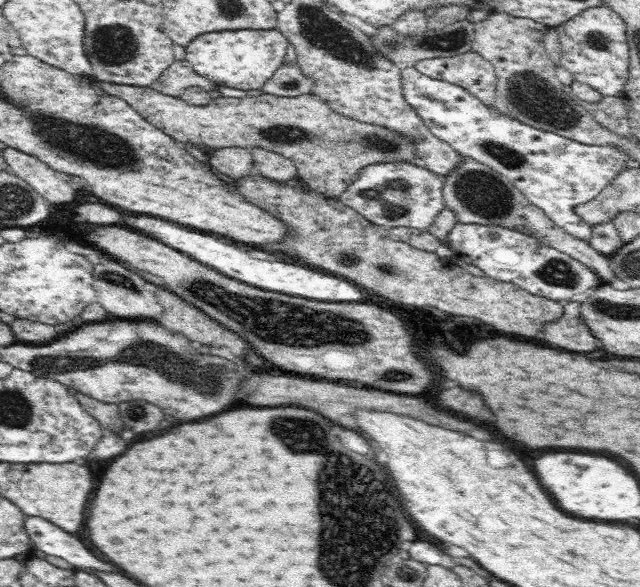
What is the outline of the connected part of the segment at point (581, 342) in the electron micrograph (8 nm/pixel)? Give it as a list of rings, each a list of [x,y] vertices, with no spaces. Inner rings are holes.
[[[564,302],[563,317],[553,321],[555,326],[545,326],[543,336],[549,344],[571,350],[571,352],[591,352],[601,348],[599,340],[589,334],[583,324],[579,302]]]

